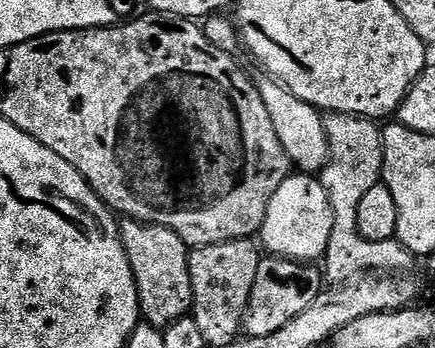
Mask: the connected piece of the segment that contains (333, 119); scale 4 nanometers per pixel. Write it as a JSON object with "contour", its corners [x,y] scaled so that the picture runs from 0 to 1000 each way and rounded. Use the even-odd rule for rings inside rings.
{"contour":[[[766,325],[745,339],[745,365],[754,394],[754,466],[740,491],[740,520],[768,609],[768,667],[759,667],[759,701],[740,744],[752,807],[756,799],[763,807],[756,813],[789,816],[848,782],[936,779],[940,744],[917,695],[853,695],[823,667],[823,575],[832,575],[851,540],[876,532],[883,497],[876,365],[853,339]]]}

